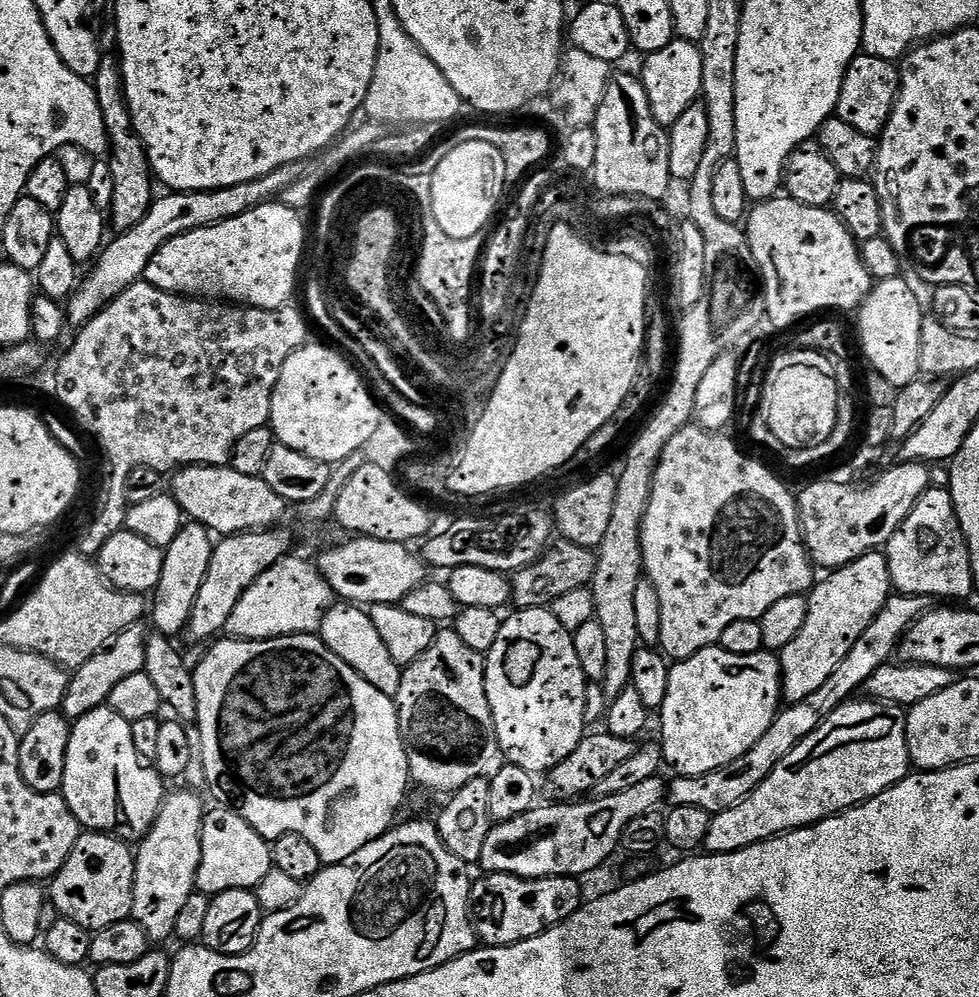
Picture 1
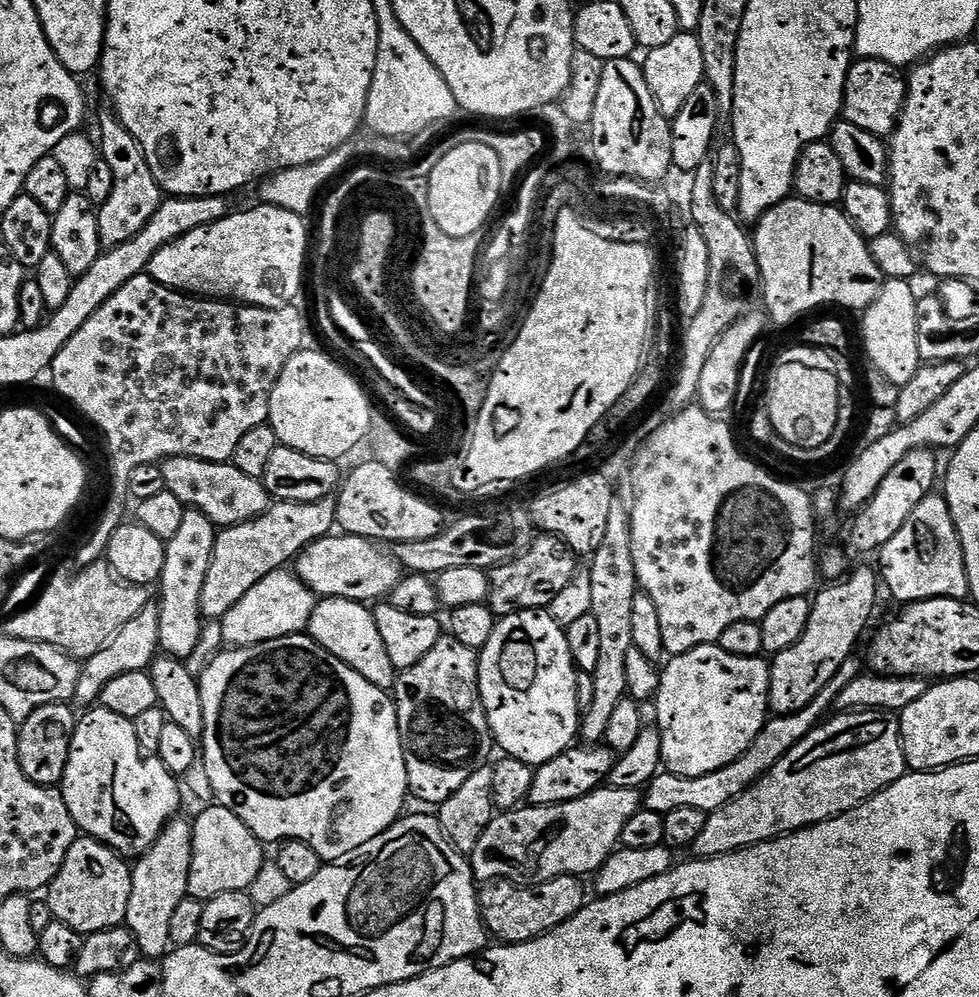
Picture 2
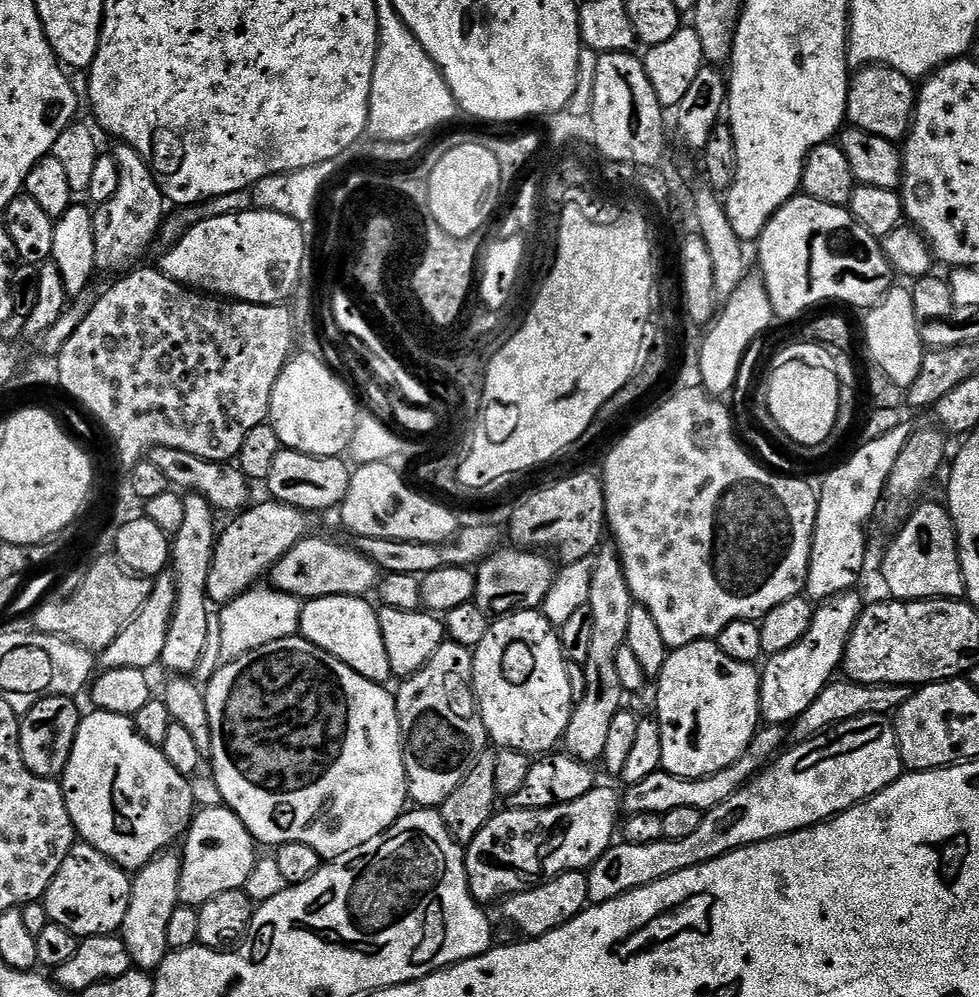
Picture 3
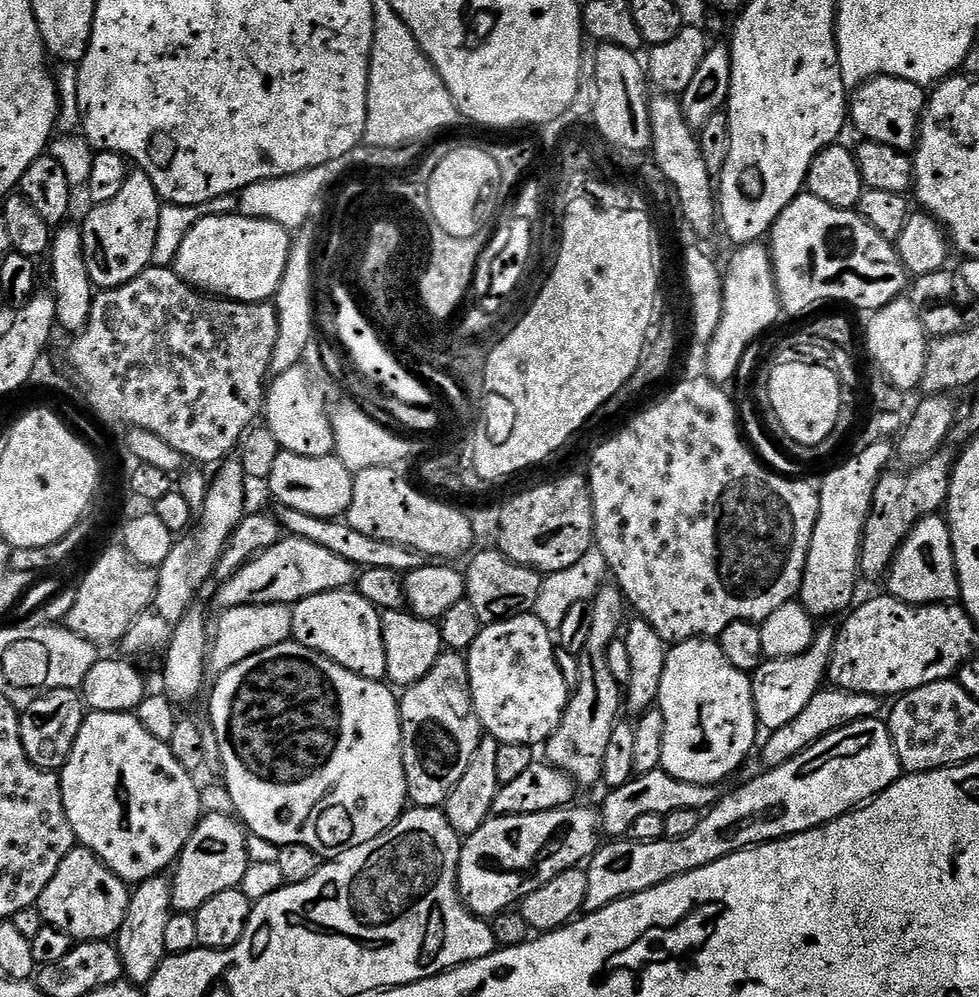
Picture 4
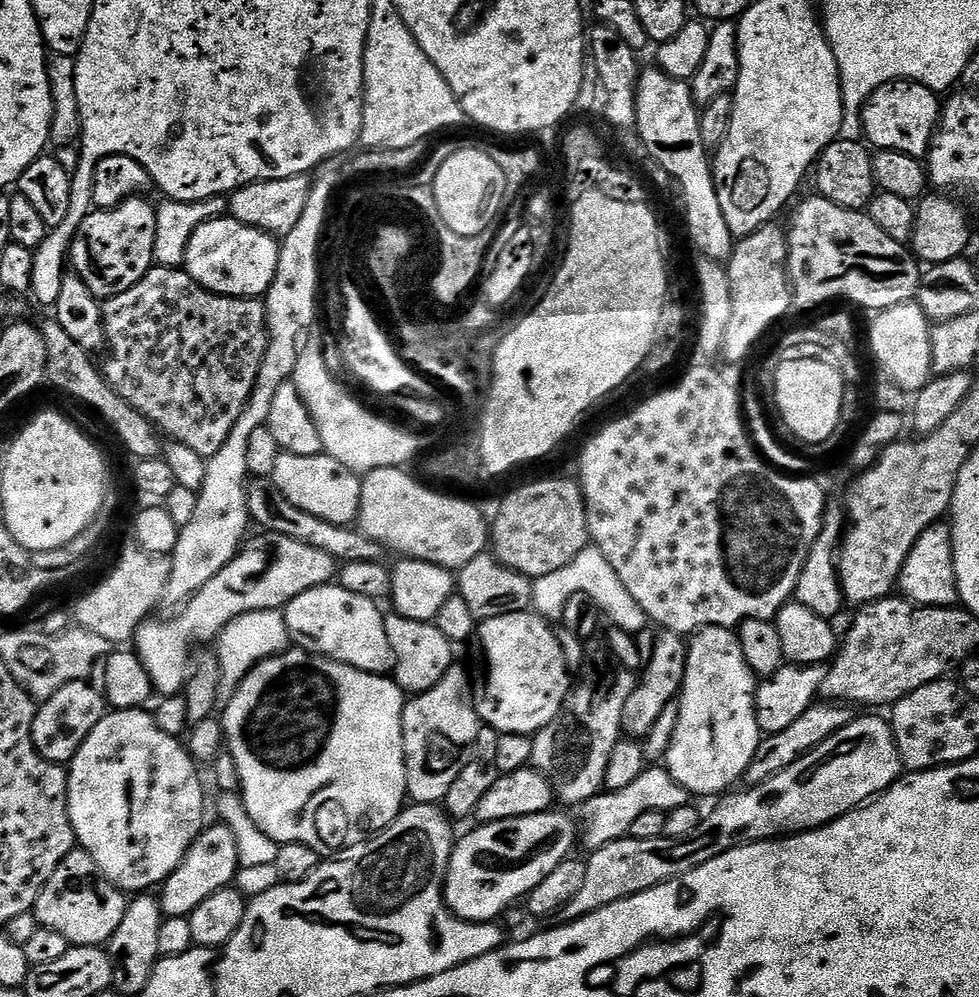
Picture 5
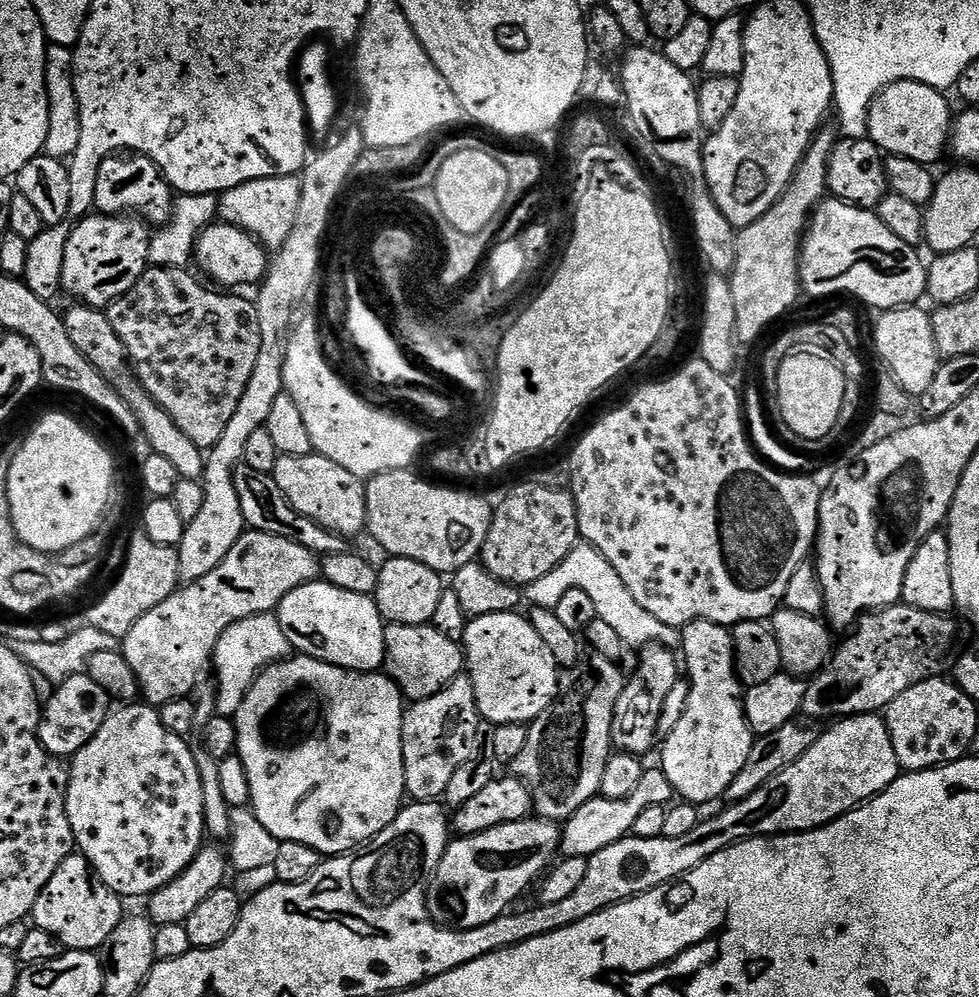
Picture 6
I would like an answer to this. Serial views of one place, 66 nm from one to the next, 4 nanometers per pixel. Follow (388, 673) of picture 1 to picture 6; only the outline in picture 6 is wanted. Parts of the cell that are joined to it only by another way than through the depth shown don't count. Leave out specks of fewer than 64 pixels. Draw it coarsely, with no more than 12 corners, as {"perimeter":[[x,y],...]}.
{"perimeter":[[317,578],[274,615],[290,646],[351,672],[385,667],[372,596]]}

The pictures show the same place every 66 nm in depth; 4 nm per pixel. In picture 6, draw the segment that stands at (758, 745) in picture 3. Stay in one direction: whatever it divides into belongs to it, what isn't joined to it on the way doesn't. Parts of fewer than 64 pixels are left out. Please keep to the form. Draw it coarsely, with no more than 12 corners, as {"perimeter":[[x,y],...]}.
{"perimeter":[[663,767],[621,800],[598,795],[563,821],[559,855],[590,857],[629,835],[638,814],[671,805]]}

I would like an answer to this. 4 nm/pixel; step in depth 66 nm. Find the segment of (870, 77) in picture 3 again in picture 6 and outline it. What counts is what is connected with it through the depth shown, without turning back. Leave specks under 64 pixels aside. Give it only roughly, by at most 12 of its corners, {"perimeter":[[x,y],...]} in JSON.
{"perimeter":[[894,82],[868,108],[867,139],[936,166],[954,111],[943,91]]}

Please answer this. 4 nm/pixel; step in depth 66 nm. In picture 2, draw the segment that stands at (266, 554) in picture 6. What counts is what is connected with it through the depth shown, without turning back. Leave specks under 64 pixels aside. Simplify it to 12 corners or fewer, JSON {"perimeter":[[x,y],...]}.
{"perimeter":[[331,534],[294,560],[317,597],[380,602],[402,575],[361,536]]}

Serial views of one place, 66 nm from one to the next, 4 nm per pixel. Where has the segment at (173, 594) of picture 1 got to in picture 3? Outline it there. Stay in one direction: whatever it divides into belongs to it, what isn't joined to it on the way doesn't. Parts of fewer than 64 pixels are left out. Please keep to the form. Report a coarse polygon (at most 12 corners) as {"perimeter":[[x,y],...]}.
{"perimeter":[[202,494],[184,496],[171,537],[176,605],[160,664],[192,674],[204,660],[207,579],[217,513]]}

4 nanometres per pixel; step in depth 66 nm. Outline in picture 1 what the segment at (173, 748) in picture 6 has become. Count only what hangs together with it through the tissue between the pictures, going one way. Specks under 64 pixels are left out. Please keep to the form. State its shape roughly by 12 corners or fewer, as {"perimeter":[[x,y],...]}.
{"perimeter":[[105,706],[72,724],[62,795],[85,829],[139,842],[166,781]]}

